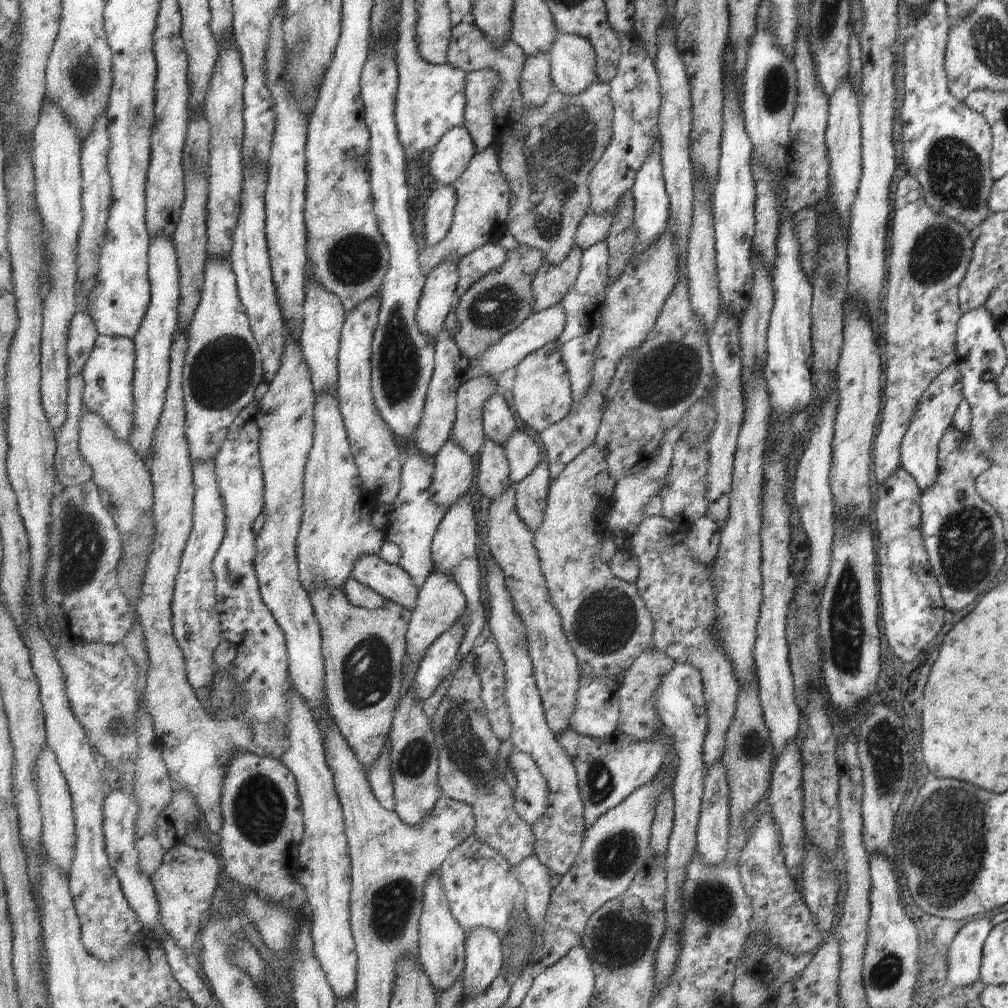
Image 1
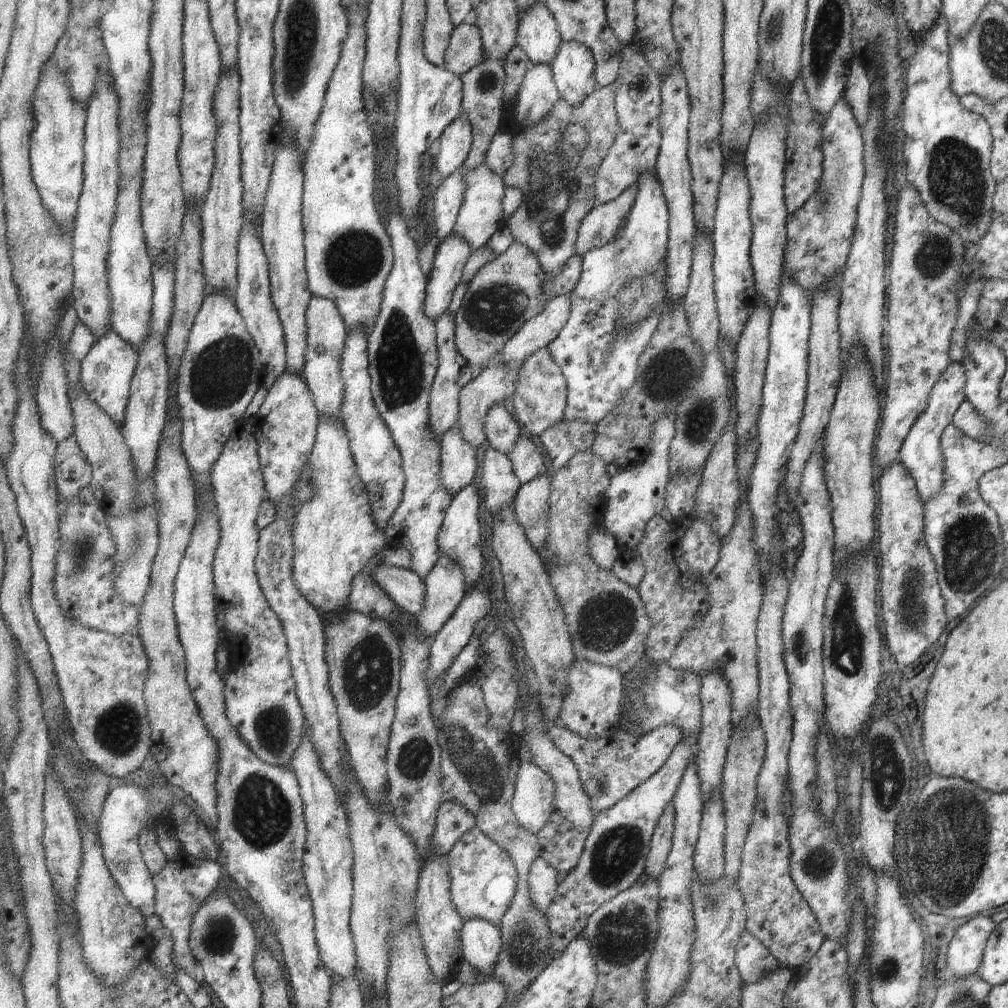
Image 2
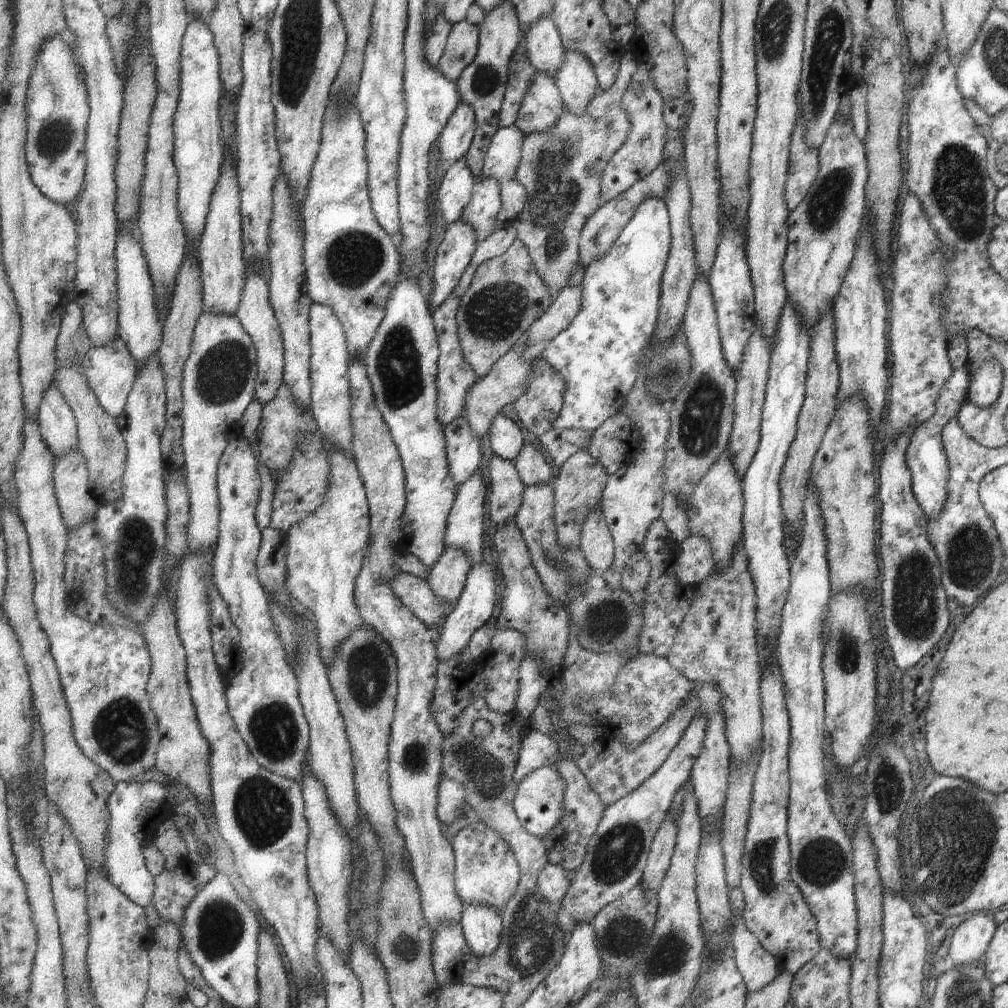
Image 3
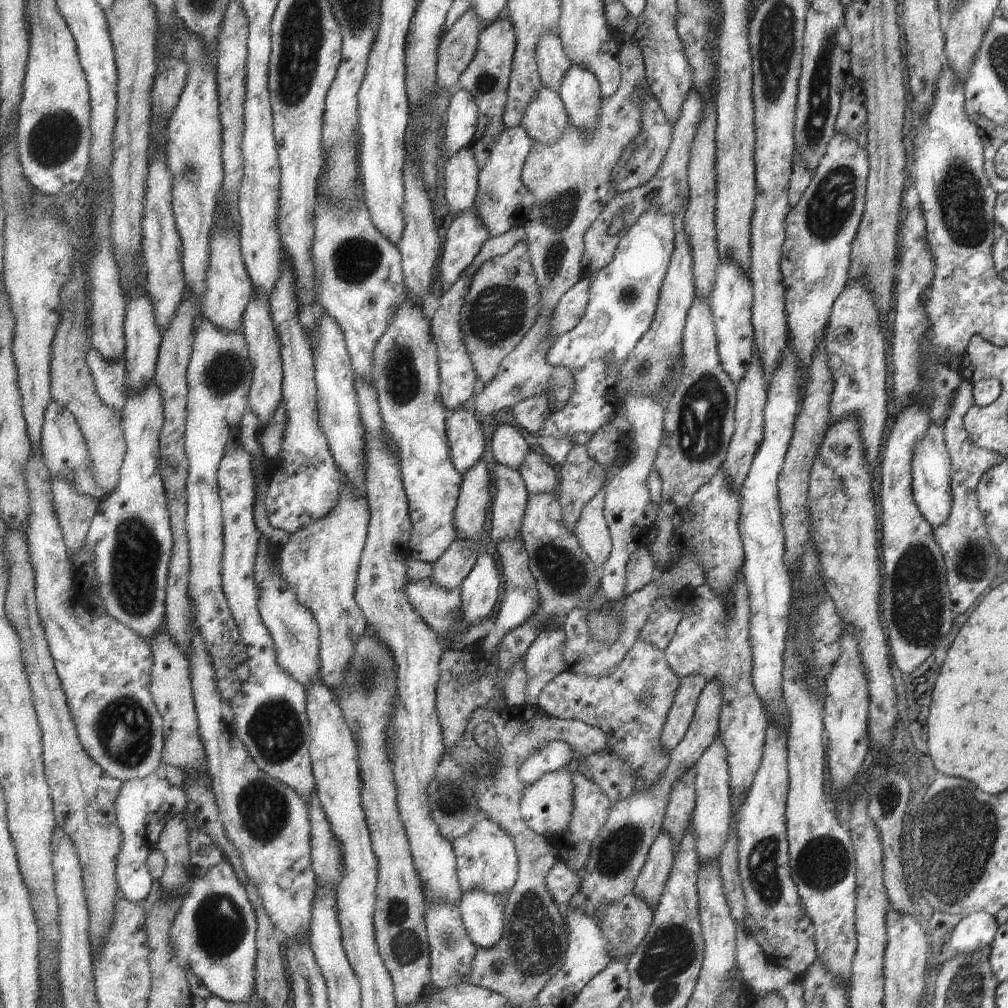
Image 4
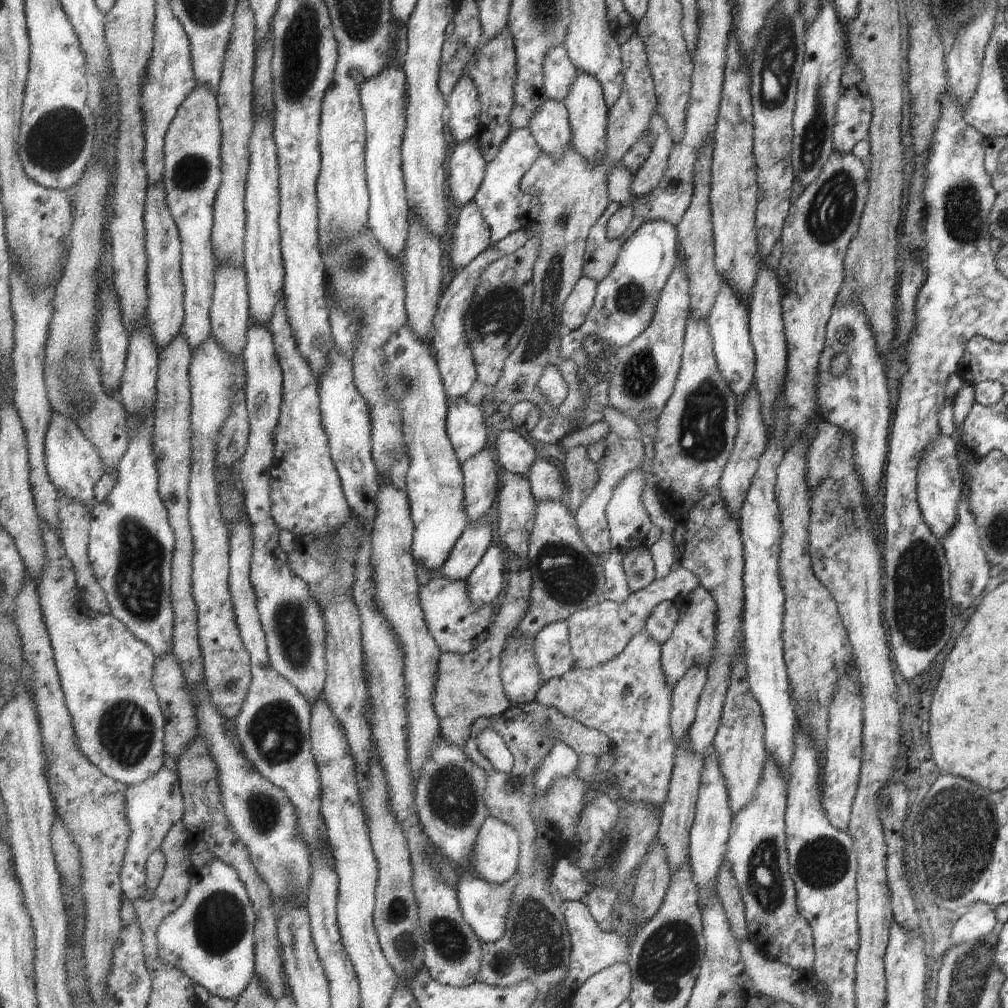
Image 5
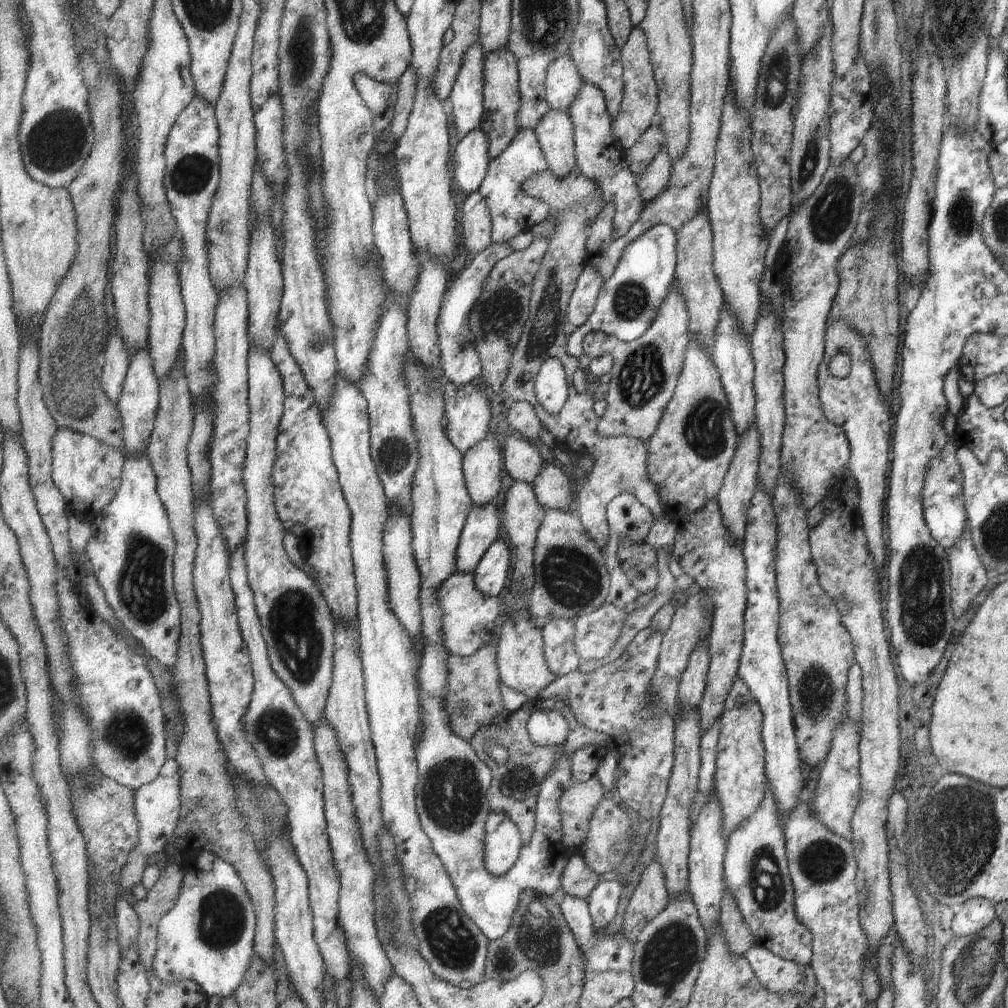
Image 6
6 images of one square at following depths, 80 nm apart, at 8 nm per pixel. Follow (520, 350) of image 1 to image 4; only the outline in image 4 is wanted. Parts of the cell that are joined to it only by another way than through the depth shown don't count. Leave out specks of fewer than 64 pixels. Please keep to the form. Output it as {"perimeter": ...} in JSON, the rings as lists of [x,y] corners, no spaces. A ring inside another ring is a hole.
{"perimeter":[[[584,277],[561,299],[552,316],[552,339],[573,330],[581,322],[590,303],[590,288],[589,278]]]}

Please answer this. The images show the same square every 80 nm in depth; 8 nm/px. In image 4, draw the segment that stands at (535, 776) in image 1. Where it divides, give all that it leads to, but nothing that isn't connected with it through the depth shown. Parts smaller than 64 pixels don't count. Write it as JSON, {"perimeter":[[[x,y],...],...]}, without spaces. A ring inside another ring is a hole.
{"perimeter":[[[571,770],[550,772],[537,782],[527,781],[528,787],[524,794],[521,805],[521,816],[525,824],[543,836],[550,836],[552,833],[563,835],[572,825],[574,813],[574,792],[575,785],[572,779]]]}

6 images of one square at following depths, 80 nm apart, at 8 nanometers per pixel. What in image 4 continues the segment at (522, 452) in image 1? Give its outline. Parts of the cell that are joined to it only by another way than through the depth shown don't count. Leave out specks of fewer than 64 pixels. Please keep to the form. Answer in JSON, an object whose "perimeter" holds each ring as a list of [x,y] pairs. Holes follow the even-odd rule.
{"perimeter":[[[531,451],[519,472],[524,476],[530,494],[557,494],[559,484],[555,469],[539,454],[533,454]]]}

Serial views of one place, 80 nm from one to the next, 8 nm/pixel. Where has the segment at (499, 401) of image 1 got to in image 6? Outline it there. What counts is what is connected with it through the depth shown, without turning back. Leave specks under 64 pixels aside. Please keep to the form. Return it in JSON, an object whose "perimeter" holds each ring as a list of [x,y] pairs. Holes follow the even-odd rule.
{"perimeter":[[[507,437],[502,449],[504,468],[514,481],[532,485],[546,465],[539,450],[521,437]]]}

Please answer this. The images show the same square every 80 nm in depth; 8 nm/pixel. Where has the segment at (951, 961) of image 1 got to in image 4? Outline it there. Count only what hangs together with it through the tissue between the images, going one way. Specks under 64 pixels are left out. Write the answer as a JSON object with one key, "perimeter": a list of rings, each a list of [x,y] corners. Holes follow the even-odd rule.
{"perimeter":[[[985,911],[967,912],[953,927],[948,945],[955,953],[965,954],[979,950],[990,944],[998,925],[994,915]]]}

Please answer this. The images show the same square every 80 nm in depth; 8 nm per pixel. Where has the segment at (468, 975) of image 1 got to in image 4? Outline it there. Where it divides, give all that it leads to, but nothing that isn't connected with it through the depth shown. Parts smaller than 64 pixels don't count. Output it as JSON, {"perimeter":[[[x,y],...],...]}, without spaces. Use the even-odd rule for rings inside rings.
{"perimeter":[[[483,889],[464,890],[462,919],[478,948],[495,947],[505,932],[504,912],[509,893],[493,894]]]}

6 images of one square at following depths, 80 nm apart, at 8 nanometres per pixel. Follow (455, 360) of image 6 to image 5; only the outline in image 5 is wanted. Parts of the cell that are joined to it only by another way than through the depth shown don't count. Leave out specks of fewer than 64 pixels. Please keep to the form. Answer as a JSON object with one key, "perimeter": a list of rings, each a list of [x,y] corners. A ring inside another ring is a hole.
{"perimeter":[[[495,247],[489,248],[473,260],[471,264],[463,267],[442,294],[430,337],[432,338],[433,352],[438,360],[441,374],[444,376],[444,385],[449,401],[453,397],[467,396],[471,392],[475,380],[478,380],[477,365],[468,339],[464,318],[472,300],[475,298],[482,272],[485,272],[492,262],[499,260],[503,256],[505,254],[502,250]]]}

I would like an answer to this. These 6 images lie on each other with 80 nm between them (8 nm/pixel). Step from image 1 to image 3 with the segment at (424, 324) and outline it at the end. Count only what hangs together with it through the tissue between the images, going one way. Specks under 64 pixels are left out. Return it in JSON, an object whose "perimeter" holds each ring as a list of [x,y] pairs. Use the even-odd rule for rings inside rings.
{"perimeter":[[[461,218],[447,225],[433,266],[434,287],[430,307],[434,310],[455,292],[478,246],[477,229],[469,221]]]}

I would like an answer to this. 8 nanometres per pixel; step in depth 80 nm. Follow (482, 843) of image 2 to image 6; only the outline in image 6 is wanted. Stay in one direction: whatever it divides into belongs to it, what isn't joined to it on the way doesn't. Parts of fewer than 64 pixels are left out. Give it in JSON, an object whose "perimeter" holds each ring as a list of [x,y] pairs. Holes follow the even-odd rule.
{"perimeter":[[[493,812],[486,824],[485,860],[495,876],[507,874],[520,857],[522,832],[511,817]]]}

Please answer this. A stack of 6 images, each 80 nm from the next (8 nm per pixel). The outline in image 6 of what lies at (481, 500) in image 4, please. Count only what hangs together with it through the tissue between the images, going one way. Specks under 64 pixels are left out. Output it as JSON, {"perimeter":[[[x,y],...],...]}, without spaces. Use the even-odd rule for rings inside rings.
{"perimeter":[[[493,436],[464,453],[464,477],[475,505],[492,503],[501,492],[504,458]]]}

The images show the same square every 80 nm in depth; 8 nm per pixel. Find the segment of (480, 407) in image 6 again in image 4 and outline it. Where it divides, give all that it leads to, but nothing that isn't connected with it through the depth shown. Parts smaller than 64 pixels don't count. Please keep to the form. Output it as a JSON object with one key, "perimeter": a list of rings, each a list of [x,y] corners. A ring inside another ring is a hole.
{"perimeter":[[[461,407],[449,410],[447,427],[453,462],[464,476],[485,454],[485,434],[481,422],[475,412]]]}

